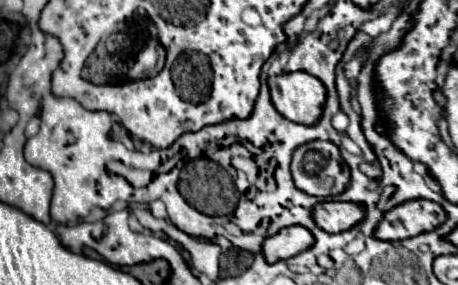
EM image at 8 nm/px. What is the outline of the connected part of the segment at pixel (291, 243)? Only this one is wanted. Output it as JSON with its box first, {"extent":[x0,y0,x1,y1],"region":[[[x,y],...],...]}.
{"extent":[262,225,314,263],"region":[[[294,225],[294,227],[284,227],[276,235],[264,239],[262,253],[266,263],[278,263],[298,255],[300,251],[306,251],[312,245],[314,245],[312,233],[306,227]]]}

